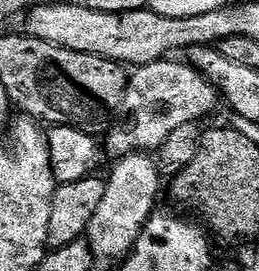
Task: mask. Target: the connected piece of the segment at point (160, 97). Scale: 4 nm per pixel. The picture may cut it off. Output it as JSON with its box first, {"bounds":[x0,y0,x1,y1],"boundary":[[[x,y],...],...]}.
{"bounds":[104,57,220,157],"boundary":[[[163,57],[156,63],[137,68],[127,78],[126,92],[116,116],[117,126],[104,136],[105,154],[107,151],[113,157],[121,157],[131,153],[157,152],[162,143],[180,129],[180,125],[202,121],[220,103],[218,90],[189,62],[170,62],[174,61]]]}

